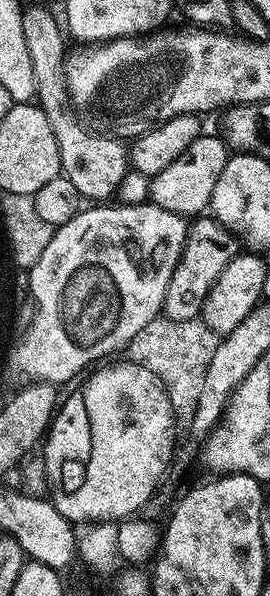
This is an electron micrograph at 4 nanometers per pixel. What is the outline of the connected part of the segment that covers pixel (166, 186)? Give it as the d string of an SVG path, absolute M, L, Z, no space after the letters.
M200 135L190 142L190 146L186 146L182 154L178 154L178 158L174 158L174 162L170 162L170 166L166 166L166 170L151 177L151 203L185 218L195 217L211 205L214 186L218 186L218 174L222 174L230 155L227 143L219 135L216 136Z

